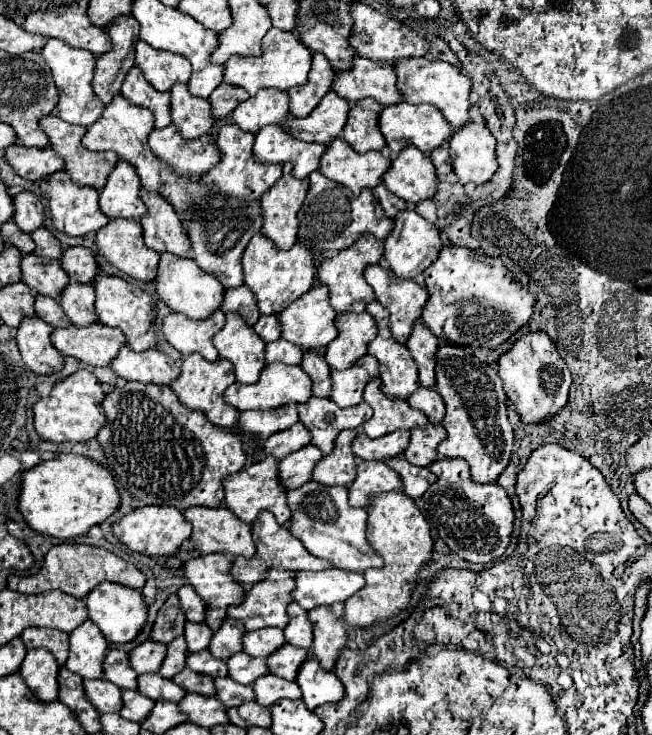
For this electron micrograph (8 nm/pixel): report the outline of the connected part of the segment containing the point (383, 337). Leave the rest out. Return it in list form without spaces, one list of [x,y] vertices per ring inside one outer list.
[[[371,301],[365,311],[375,317],[379,327],[379,335],[367,345],[367,353],[379,361],[379,379],[383,383],[383,391],[387,391],[391,397],[407,399],[419,387],[415,361],[411,359],[407,347],[393,339],[383,305]]]

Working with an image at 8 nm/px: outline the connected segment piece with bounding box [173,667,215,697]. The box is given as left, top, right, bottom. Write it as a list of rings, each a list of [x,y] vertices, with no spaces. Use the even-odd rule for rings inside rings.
[[[183,669],[179,675],[173,677],[173,681],[183,687],[187,693],[199,693],[199,695],[213,695],[215,693],[215,687],[213,687],[213,679],[207,677],[207,675],[201,675],[201,673],[195,673],[191,669]]]

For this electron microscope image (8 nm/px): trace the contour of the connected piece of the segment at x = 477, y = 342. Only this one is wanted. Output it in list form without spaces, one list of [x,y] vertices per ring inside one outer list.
[[[443,245],[439,257],[423,271],[423,279],[429,299],[421,321],[441,343],[495,349],[529,321],[537,301],[535,293],[521,287],[499,259],[467,247]]]

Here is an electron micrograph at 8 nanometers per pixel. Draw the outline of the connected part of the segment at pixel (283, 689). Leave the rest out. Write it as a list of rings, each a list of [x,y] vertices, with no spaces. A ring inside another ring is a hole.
[[[271,673],[259,677],[253,683],[253,691],[255,691],[255,701],[263,707],[269,707],[279,699],[299,699],[301,697],[299,685],[295,681],[287,681]]]

